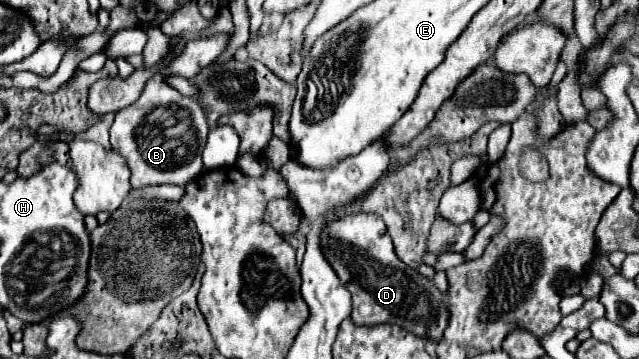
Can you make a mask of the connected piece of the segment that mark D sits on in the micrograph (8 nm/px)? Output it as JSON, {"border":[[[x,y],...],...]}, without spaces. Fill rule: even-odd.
{"border":[[[347,213],[321,231],[321,251],[339,281],[347,285],[353,295],[351,319],[357,325],[397,323],[399,327],[435,343],[441,341],[447,327],[445,293],[441,293],[431,279],[419,275],[405,265],[393,251],[385,223],[373,213]]]}

